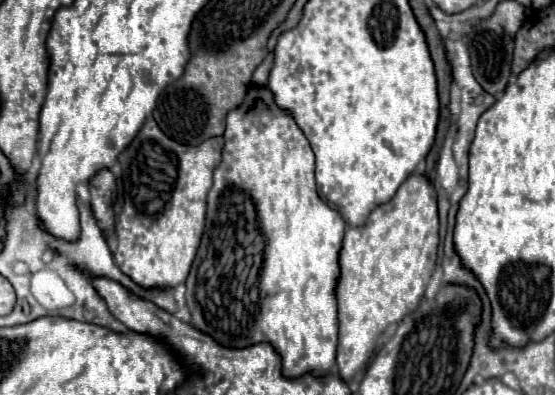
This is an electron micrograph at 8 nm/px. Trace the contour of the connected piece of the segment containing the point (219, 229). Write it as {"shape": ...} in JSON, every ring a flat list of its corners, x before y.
{"shape":[[251,86,243,106,237,110,231,110,227,116,227,130,223,134,225,148,223,148,223,160,219,168,213,174,213,186,209,190,207,198,207,224,201,238,201,246,197,250,195,262,191,266,191,272,187,276,187,310,191,312,191,326,201,330,203,334,209,334,219,346,225,348,245,348,259,342,267,342,275,348,275,352,281,356,281,374,285,378,301,378,305,374,311,376,325,376,335,370,335,350,337,350,337,300,335,300,335,284,339,278,339,250,343,242,345,222,341,214,333,208,329,208,317,194,315,188,315,156,313,150,305,138,305,134,299,130,295,120,285,114,273,100,273,94,267,86]]}

